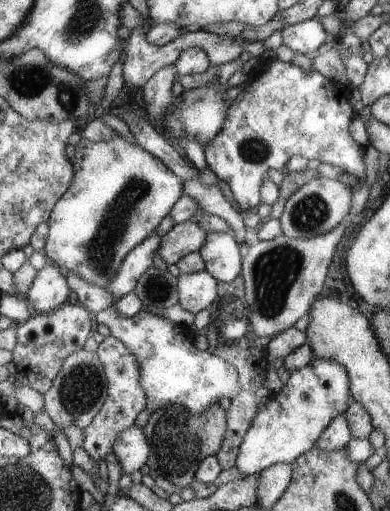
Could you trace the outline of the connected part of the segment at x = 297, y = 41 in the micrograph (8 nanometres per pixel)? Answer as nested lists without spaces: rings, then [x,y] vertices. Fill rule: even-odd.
[[[319,17],[299,22],[292,26],[286,26],[281,30],[283,36],[283,44],[288,46],[296,54],[304,54],[307,56],[316,56],[316,50],[326,42],[326,32],[322,28],[322,24],[318,22]]]

